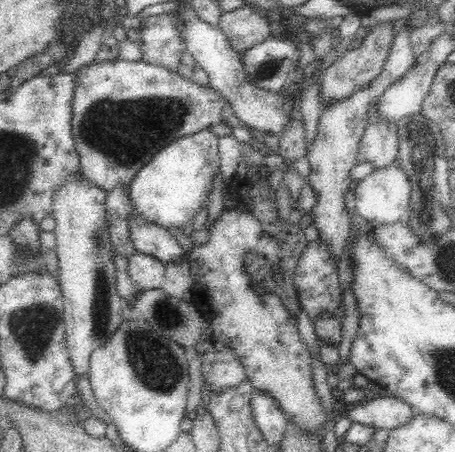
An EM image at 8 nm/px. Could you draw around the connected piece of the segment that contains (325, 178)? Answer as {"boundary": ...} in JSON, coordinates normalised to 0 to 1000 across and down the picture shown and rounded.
{"boundary":[[[879,51],[873,73],[875,77],[866,82],[859,97],[853,131],[826,175],[789,197],[776,215],[705,232],[703,243],[710,248],[697,274],[699,294],[675,338],[681,385],[673,396],[677,398],[675,405],[688,414],[686,423],[697,431],[695,451],[684,462],[690,493],[681,515],[684,522],[725,544],[738,577],[747,575],[767,522],[774,520],[769,511],[774,476],[760,465],[756,434],[765,425],[769,400],[776,400],[769,392],[769,378],[787,361],[787,321],[791,321],[791,308],[796,308],[804,272],[809,272],[813,232],[840,210],[840,204],[855,188],[875,179],[914,139],[916,122],[905,115],[901,64],[892,53]]]}

